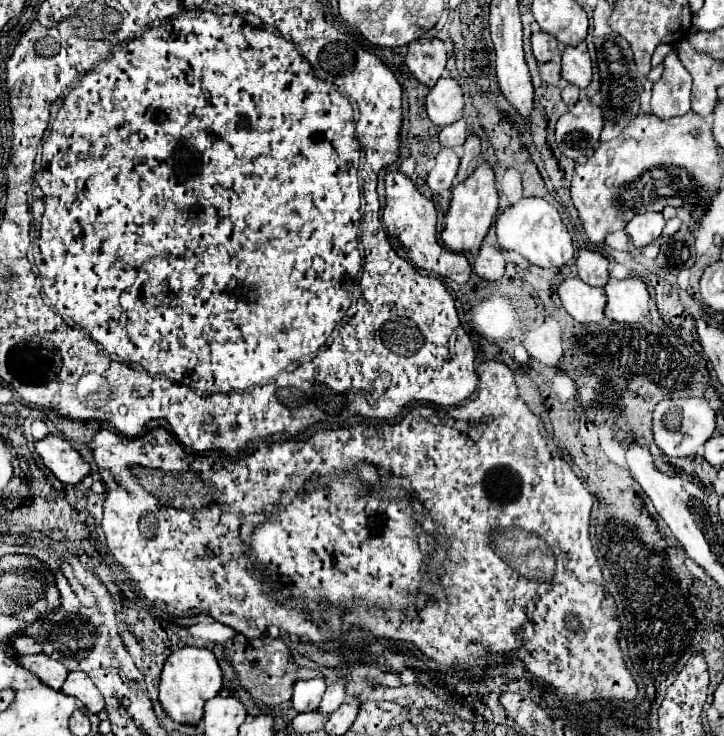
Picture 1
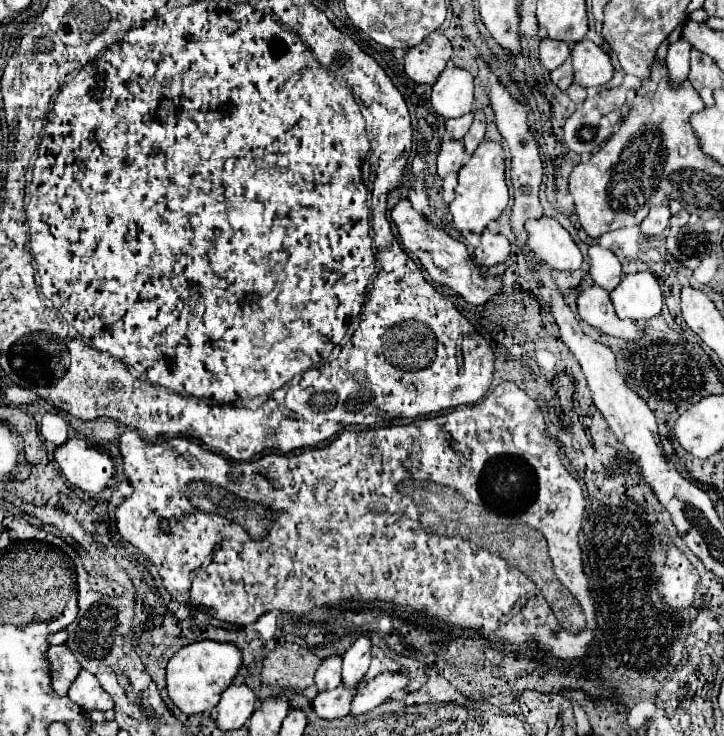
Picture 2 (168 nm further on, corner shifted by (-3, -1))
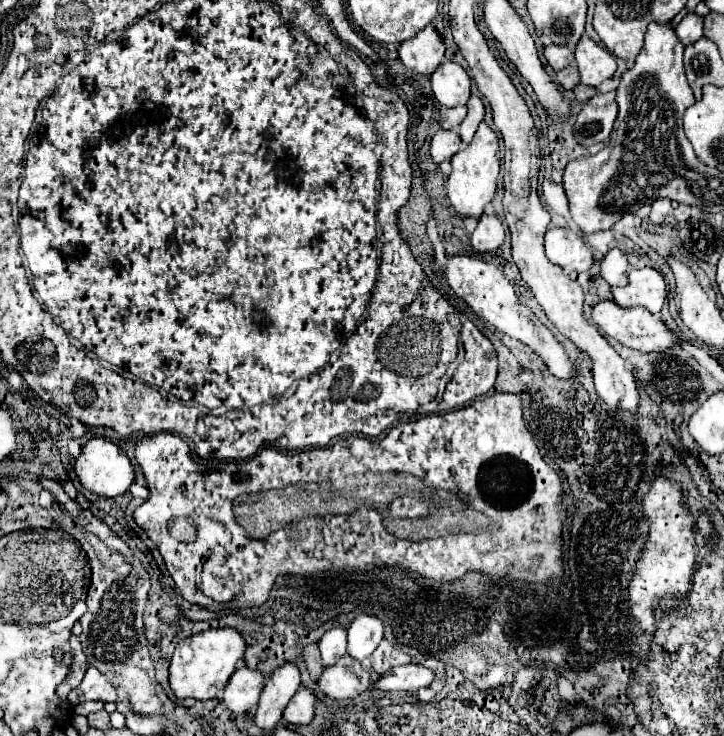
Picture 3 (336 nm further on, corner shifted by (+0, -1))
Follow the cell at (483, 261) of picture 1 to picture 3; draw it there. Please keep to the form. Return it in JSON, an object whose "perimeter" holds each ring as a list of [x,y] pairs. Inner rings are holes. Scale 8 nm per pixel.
{"perimeter":[[[493,212],[483,214],[477,228],[475,228],[475,232],[471,234],[473,250],[477,254],[495,252],[503,242],[505,242],[505,230],[503,230],[501,220]]]}

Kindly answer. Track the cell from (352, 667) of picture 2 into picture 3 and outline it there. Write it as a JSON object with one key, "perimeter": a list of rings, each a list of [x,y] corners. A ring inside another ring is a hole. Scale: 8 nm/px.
{"perimeter":[[[361,614],[349,626],[349,642],[347,654],[359,662],[363,662],[373,650],[379,646],[383,638],[383,622],[377,616]]]}

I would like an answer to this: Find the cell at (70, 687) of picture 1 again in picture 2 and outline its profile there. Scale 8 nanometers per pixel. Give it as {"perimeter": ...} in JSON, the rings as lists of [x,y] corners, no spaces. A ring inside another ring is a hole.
{"perimeter":[[[88,670],[78,674],[78,680],[72,684],[68,698],[84,710],[110,710],[114,706],[112,696],[100,686],[98,678]]]}

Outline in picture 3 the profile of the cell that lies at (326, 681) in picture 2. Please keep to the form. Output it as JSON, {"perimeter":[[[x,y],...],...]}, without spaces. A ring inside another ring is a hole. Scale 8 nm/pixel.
{"perimeter":[[[331,628],[323,634],[319,640],[319,650],[321,650],[321,662],[323,668],[335,666],[341,656],[345,656],[345,646],[347,646],[347,630],[345,628]]]}

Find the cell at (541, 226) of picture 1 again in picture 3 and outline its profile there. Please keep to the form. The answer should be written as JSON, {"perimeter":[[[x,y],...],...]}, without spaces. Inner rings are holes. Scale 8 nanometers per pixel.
{"perimeter":[[[549,228],[549,232],[545,232],[545,254],[565,272],[585,272],[593,264],[591,250],[567,228]]]}

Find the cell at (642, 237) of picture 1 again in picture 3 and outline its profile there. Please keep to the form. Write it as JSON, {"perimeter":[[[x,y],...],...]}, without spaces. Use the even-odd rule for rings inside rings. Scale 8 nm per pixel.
{"perimeter":[[[655,200],[649,212],[649,220],[653,224],[663,224],[669,214],[671,214],[671,200]]]}

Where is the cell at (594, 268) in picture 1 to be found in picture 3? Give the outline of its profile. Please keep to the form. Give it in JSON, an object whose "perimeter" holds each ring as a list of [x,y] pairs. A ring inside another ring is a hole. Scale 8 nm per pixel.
{"perimeter":[[[619,248],[609,250],[601,260],[601,276],[611,286],[625,286],[627,284],[625,268],[627,268],[627,258]]]}

